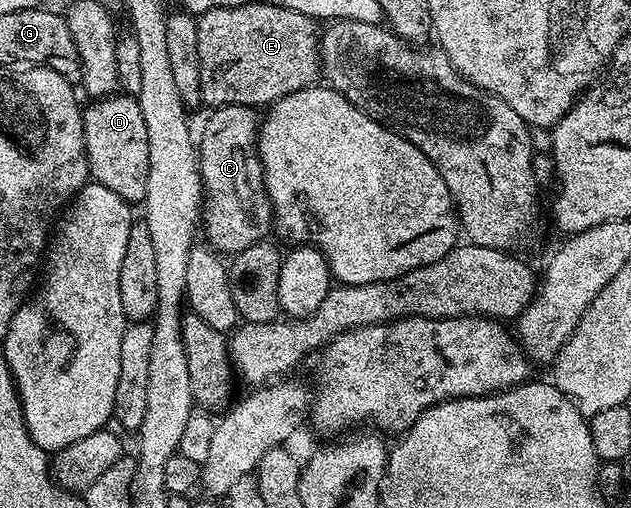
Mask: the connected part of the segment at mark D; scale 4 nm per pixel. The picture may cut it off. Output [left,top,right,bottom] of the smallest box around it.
[83,95,150,203]

